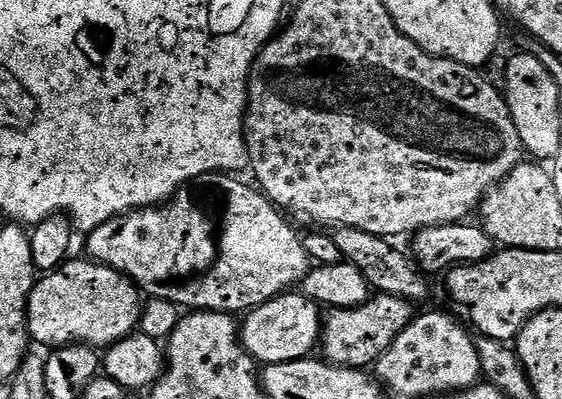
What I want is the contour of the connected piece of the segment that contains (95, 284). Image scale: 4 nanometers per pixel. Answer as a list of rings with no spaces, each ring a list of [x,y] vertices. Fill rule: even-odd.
[[[85,256],[75,258],[62,262],[58,269],[46,273],[30,292],[30,339],[36,345],[46,348],[74,344],[94,348],[114,346],[138,329],[143,305],[142,291],[127,275],[115,268],[94,262]]]

